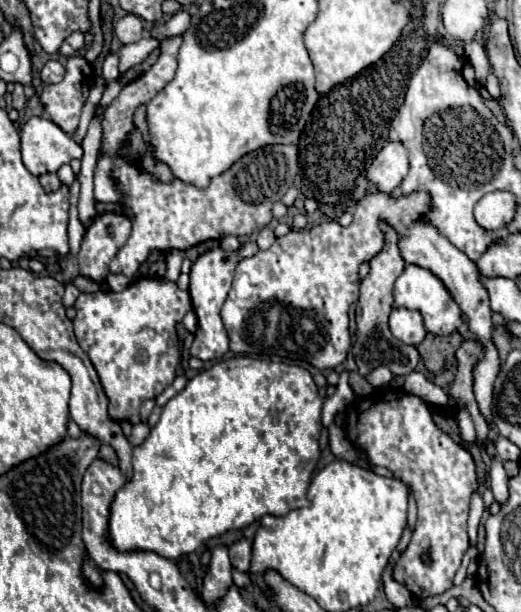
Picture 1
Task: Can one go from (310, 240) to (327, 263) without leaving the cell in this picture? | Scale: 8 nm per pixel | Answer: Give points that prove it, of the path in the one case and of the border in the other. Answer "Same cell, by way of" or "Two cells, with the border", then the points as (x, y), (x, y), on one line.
Same cell, by way of (317, 251)

